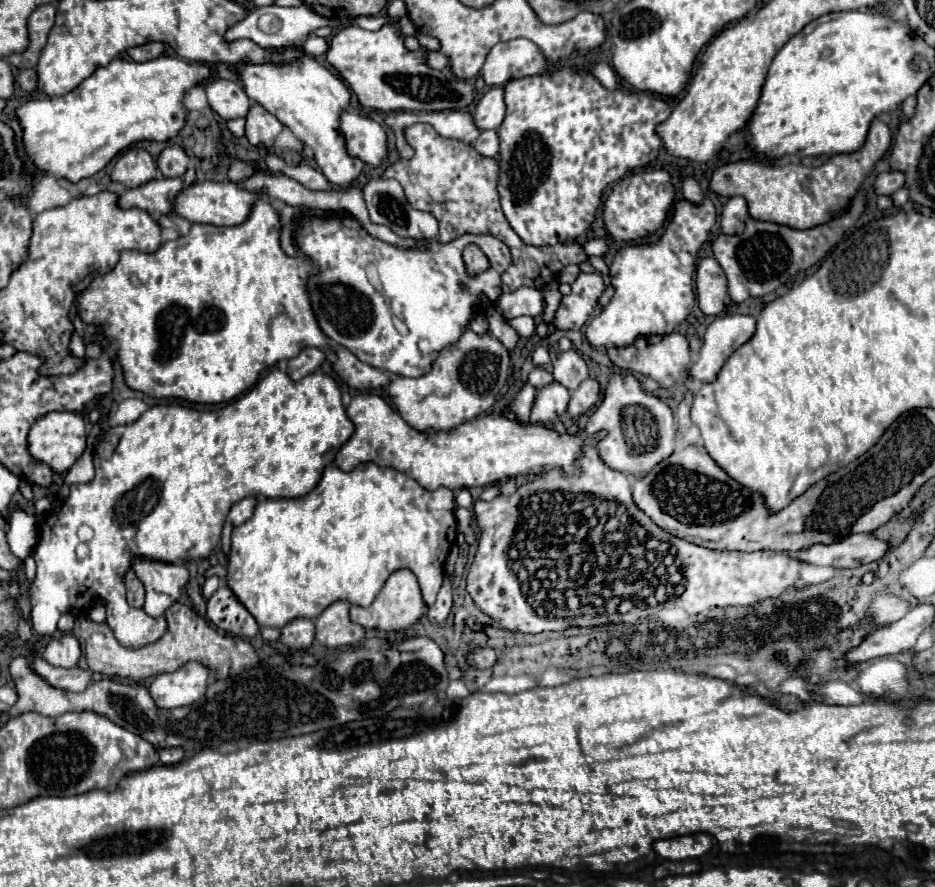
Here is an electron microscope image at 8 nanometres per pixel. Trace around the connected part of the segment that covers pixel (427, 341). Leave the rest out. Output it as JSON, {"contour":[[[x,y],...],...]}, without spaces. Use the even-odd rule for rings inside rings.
{"contour":[[[304,217],[298,223],[296,245],[320,267],[320,273],[310,277],[308,281],[308,293],[322,331],[334,343],[352,351],[360,361],[404,377],[420,377],[428,373],[432,361],[436,359],[436,353],[440,353],[444,345],[456,341],[456,337],[460,337],[464,327],[470,323],[474,315],[474,305],[478,303],[478,295],[486,293],[490,301],[496,301],[496,297],[500,295],[500,273],[504,273],[504,269],[510,265],[508,247],[502,241],[496,241],[496,237],[492,235],[462,235],[446,245],[428,243],[426,251],[400,249],[370,237],[354,217]],[[470,243],[476,243],[490,261],[490,267],[478,275],[470,275],[462,259],[462,251]],[[370,263],[378,271],[380,287],[374,287],[366,275],[366,267]],[[460,283],[464,283],[468,289],[462,291]],[[396,321],[404,323],[408,333],[400,333]]]}

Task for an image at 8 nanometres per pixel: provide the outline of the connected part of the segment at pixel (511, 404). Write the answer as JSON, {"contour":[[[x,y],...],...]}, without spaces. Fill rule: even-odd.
{"contour":[[[524,385],[512,401],[508,401],[508,409],[516,415],[518,421],[522,423],[528,423],[528,417],[530,417],[530,409],[532,409],[532,401],[534,401],[534,395],[536,395],[536,389],[532,385]]]}

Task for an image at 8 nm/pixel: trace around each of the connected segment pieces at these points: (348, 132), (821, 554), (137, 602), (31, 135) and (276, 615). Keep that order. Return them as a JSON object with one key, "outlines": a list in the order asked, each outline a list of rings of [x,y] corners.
{"outlines":[[[[342,111],[340,131],[348,155],[360,157],[368,165],[380,165],[386,159],[386,133],[374,119],[362,117],[354,111]]],[[[848,535],[842,541],[836,541],[832,545],[810,545],[806,549],[800,549],[794,557],[802,563],[810,565],[828,565],[828,567],[858,567],[862,563],[876,561],[884,557],[888,551],[888,545],[872,535]]],[[[132,569],[126,571],[124,585],[126,585],[128,605],[130,607],[142,607],[144,605],[144,585],[142,585],[142,581],[136,577],[136,573]]],[[[162,55],[158,59],[136,63],[130,59],[114,59],[106,67],[96,67],[96,71],[86,77],[74,91],[62,97],[48,97],[38,101],[28,101],[16,109],[16,117],[22,127],[22,141],[32,163],[48,175],[68,179],[78,183],[84,177],[98,173],[112,157],[130,147],[136,141],[152,139],[166,141],[174,137],[186,119],[186,107],[182,105],[184,91],[192,85],[206,81],[210,69],[206,65],[186,63],[180,57]]],[[[362,463],[356,469],[348,471],[348,473],[340,471],[336,465],[328,465],[322,475],[324,477],[316,485],[316,489],[310,491],[304,497],[298,497],[298,499],[262,499],[262,501],[258,501],[254,515],[244,525],[234,529],[234,533],[232,533],[232,551],[230,551],[230,559],[228,559],[226,585],[232,589],[232,593],[238,597],[238,601],[252,613],[252,617],[258,621],[260,627],[278,627],[278,629],[282,629],[288,621],[292,621],[296,617],[316,619],[330,603],[334,603],[338,599],[346,599],[350,603],[354,603],[354,605],[368,607],[376,599],[376,595],[382,589],[382,585],[386,583],[388,575],[394,573],[396,569],[408,567],[418,577],[422,599],[426,601],[426,607],[432,607],[434,601],[436,601],[436,593],[438,593],[438,589],[442,585],[442,579],[444,579],[446,557],[448,557],[451,546],[456,542],[458,534],[452,491],[446,489],[446,487],[440,487],[440,489],[430,493],[428,489],[424,489],[412,477],[408,477],[408,475],[396,471],[396,469],[390,469],[390,467],[378,467],[376,463]]]]}

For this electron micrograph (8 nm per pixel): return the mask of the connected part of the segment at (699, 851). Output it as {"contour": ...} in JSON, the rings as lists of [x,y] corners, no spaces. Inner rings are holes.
{"contour":[[[704,833],[702,837],[672,837],[660,839],[654,843],[654,851],[670,861],[684,861],[704,855],[712,847],[712,835]]]}

